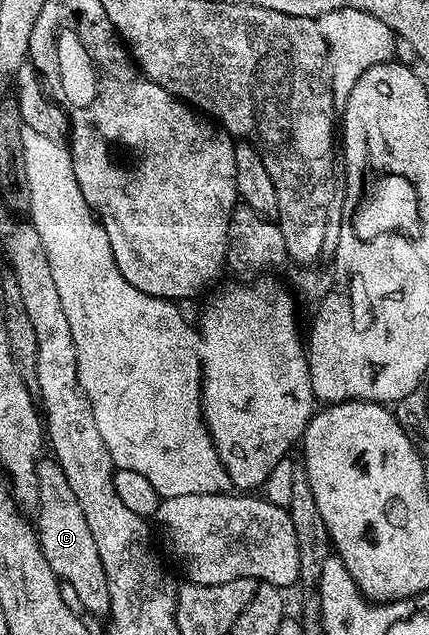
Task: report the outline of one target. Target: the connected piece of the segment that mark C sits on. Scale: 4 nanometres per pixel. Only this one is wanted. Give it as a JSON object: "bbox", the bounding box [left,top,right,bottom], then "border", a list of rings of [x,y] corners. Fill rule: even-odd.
{"bbox":[35,460,108,615],"border":[[[55,460],[45,461],[38,461],[37,464],[39,500],[35,507],[37,513],[35,529],[37,539],[43,548],[43,556],[47,556],[47,564],[51,564],[58,579],[68,589],[69,586],[73,589],[74,594],[81,601],[82,611],[90,610],[93,614],[108,615],[107,572],[103,572],[103,560],[99,560],[99,548],[95,548],[95,536],[91,536],[87,516],[83,516],[83,508],[79,500],[75,500],[75,492],[71,492],[71,484],[67,482],[67,476],[61,465]]]}

